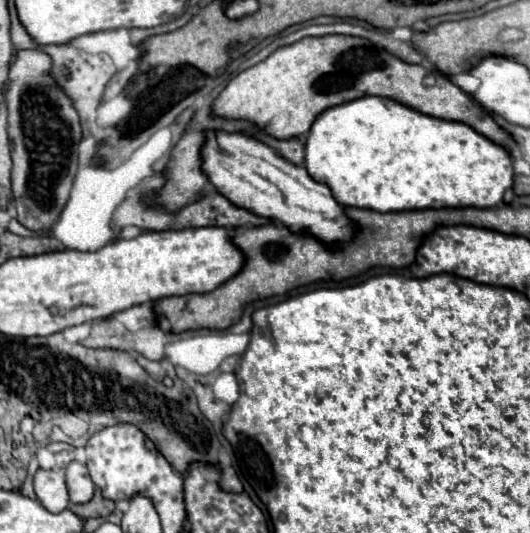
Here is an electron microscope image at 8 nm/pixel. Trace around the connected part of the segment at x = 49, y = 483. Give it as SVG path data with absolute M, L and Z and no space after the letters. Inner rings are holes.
M59 468L37 470L35 474L37 500L49 508L49 512L61 512L69 506L69 494L65 486L65 472Z

